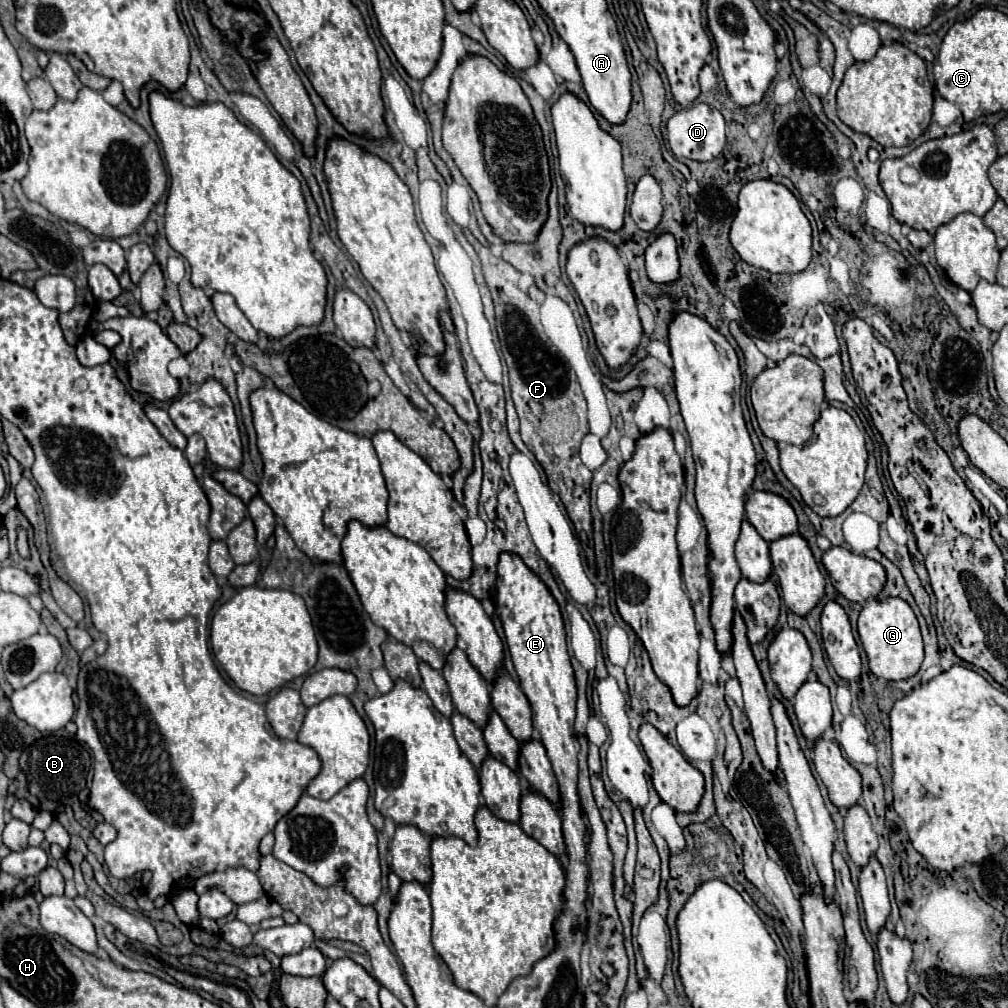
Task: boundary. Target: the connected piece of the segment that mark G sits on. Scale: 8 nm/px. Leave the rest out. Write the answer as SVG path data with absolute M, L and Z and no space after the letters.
M889 597L865 601L859 613L857 631L869 659L869 669L875 677L883 677L887 681L901 681L913 677L919 671L923 663L923 639L917 617L903 599Z

